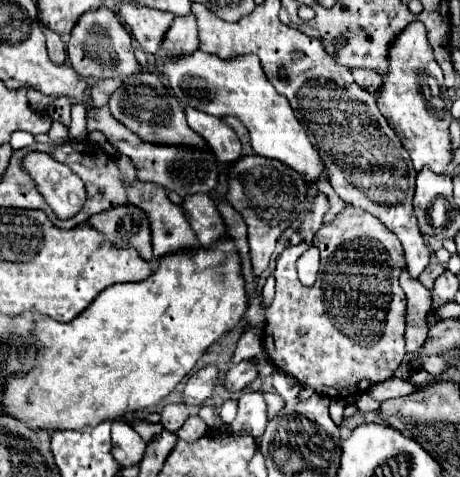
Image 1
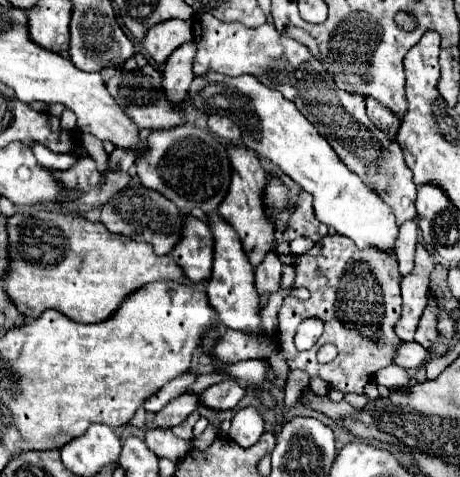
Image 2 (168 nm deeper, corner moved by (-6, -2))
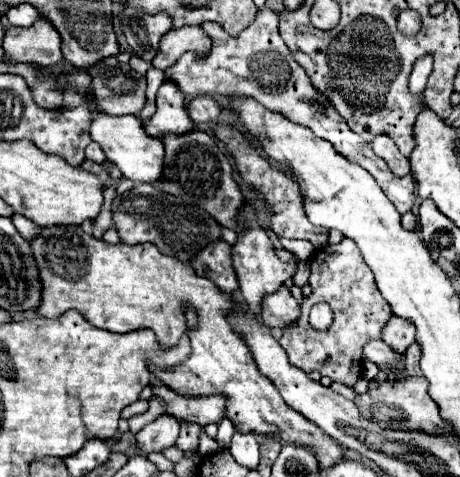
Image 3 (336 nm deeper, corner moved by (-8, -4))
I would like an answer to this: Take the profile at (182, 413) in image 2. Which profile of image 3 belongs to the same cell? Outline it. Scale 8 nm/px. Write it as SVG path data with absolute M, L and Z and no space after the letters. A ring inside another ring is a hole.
M162 414L160 418L150 422L136 434L136 448L142 454L162 452L162 450L174 446L176 438L178 438L178 430L180 430L180 422L172 416Z

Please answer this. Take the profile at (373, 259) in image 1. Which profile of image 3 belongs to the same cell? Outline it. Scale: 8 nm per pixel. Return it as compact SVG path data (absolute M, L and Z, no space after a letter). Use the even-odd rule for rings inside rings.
M344 238L336 246L326 244L324 248L316 250L310 258L310 268L312 274L308 284L312 286L312 294L302 302L302 318L298 324L284 328L280 346L286 350L292 366L304 372L318 370L322 376L328 376L334 382L354 386L362 370L362 346L368 340L380 338L380 330L392 316L392 310L376 288L374 274L364 264L360 250L356 244L352 244L352 240ZM318 302L330 304L334 312L334 322L324 332L314 330L308 322L308 312Z

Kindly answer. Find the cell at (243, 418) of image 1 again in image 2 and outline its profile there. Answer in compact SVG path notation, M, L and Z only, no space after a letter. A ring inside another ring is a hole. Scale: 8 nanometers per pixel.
M246 406L236 412L232 418L232 426L228 430L228 436L238 442L242 448L248 448L258 442L258 438L264 434L264 418L254 406Z

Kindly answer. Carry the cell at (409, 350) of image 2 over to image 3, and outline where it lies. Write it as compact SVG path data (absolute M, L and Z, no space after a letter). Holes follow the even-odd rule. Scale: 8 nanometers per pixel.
M370 340L368 344L364 344L364 360L370 360L380 368L386 368L386 364L396 364L398 358L400 354L392 352L392 348L386 346L382 340Z

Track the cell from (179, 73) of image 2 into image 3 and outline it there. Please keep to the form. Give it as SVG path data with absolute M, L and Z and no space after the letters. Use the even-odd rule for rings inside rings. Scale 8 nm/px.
M164 82L156 94L156 112L150 120L142 122L146 134L152 138L164 138L164 134L180 134L194 128L194 122L188 120L184 106L184 94L174 82Z

